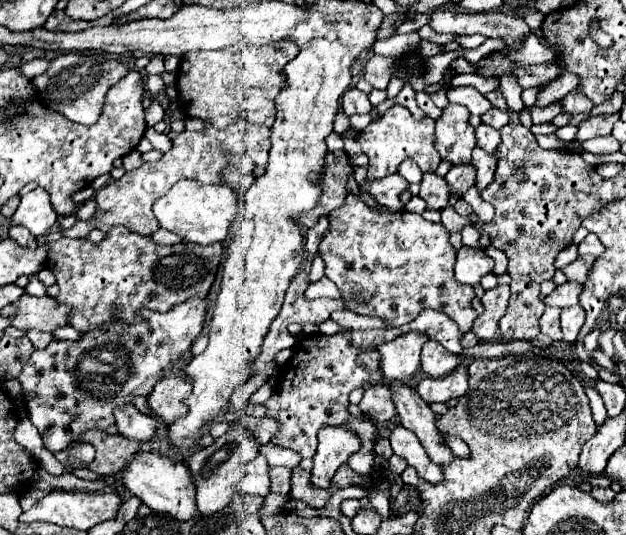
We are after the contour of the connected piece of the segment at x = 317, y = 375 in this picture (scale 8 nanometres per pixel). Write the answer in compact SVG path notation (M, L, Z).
M435 309L421 311L413 323L403 325L399 329L341 331L335 335L315 333L315 335L305 337L299 343L299 347L295 345L293 359L289 359L285 365L281 365L279 383L275 387L273 397L269 401L265 401L265 405L269 409L267 413L281 421L279 433L275 435L273 443L295 449L301 453L301 457L313 457L315 449L317 449L319 427L345 423L345 425L351 425L351 429L355 429L355 433L359 433L359 437L363 441L363 449L349 459L351 469L355 469L357 473L371 473L371 465L373 465L373 457L375 457L373 448L378 439L378 429L372 421L351 417L347 411L349 393L357 387L363 387L369 381L369 371L357 359L365 349L371 349L373 345L387 343L387 341L391 341L407 331L421 331L429 339L437 339L451 353L455 353L455 355L463 353L463 347L459 343L463 333L459 331L457 323L451 317L447 317L445 313L435 311Z

